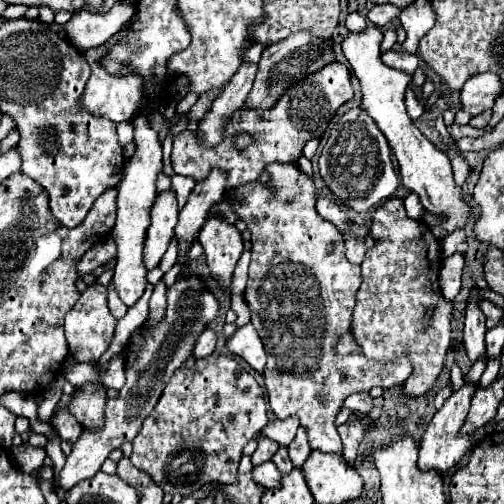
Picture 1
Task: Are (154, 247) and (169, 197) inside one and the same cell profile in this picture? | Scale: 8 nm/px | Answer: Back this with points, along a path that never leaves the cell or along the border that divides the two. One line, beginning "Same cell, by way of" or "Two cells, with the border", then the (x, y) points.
Same cell, by way of (153, 236)

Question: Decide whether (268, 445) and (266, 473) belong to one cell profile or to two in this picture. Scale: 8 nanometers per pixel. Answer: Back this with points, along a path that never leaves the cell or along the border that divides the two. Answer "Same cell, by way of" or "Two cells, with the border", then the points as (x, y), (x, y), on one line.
Two cells, with the border (254, 467), (260, 466), (261, 464), (267, 463), (268, 461), (272, 461)

